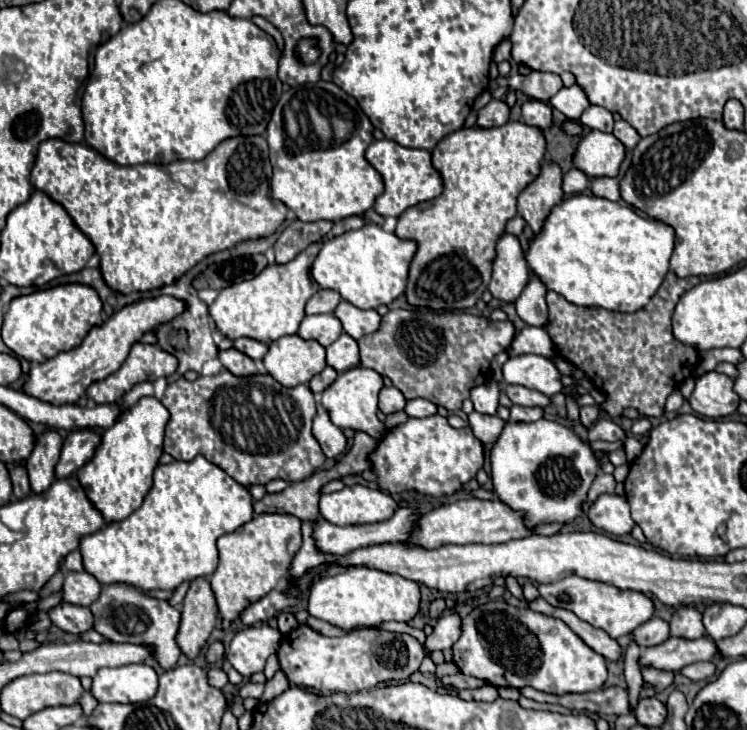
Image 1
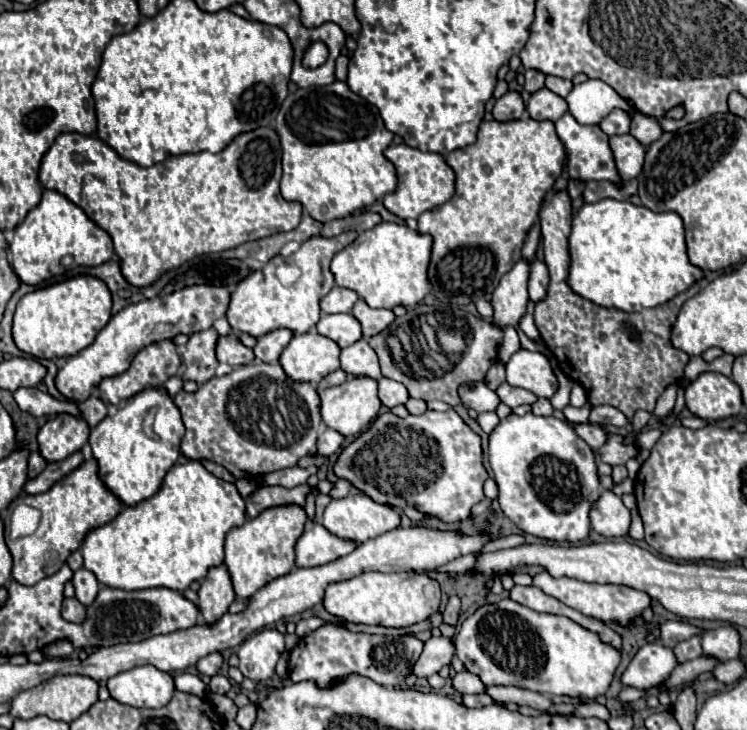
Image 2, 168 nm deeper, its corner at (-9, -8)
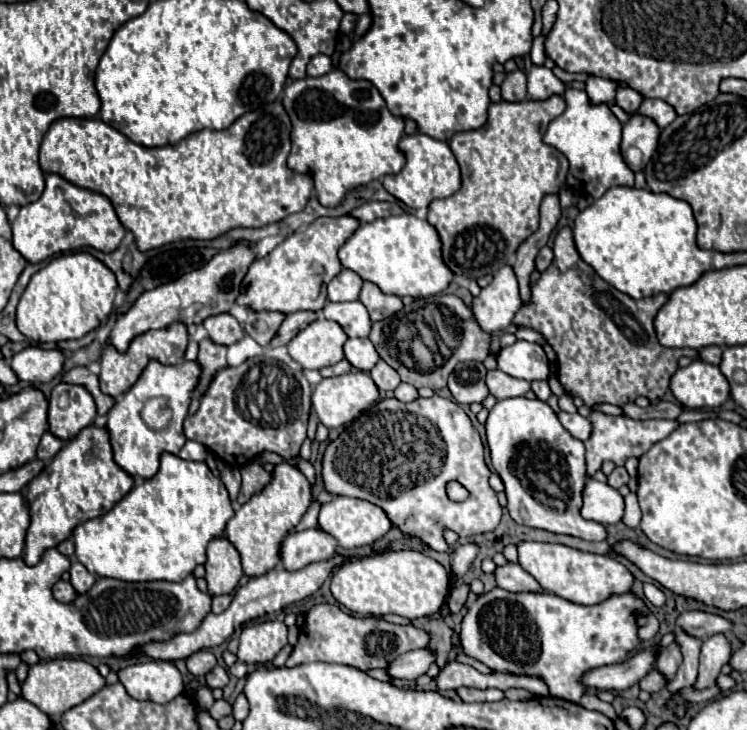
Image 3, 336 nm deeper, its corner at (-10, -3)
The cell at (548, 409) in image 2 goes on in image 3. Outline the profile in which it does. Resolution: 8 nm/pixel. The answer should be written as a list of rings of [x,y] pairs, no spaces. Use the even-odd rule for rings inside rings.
[[[534,381],[532,383],[532,391],[534,391],[536,399],[540,399],[540,401],[548,401],[550,395],[552,395],[552,391],[548,387],[548,381]]]

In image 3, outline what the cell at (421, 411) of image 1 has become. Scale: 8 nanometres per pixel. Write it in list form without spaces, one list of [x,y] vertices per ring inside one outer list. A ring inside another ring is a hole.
[[[400,383],[400,385],[396,387],[396,391],[394,391],[394,397],[396,397],[398,401],[416,401],[420,395],[418,395],[418,391],[416,391],[412,385]]]

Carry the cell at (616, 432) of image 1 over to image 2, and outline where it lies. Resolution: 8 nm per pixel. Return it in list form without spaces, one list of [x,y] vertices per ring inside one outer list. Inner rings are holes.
[[[569,422],[569,426],[577,432],[577,436],[579,438],[583,438],[593,450],[597,450],[599,446],[603,446],[605,444],[605,440],[607,440],[607,432],[605,432],[605,428],[601,428],[601,426],[595,426],[595,424],[573,424],[573,422]]]

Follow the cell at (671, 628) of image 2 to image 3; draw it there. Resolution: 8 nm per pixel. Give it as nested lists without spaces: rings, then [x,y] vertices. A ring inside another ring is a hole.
[[[688,611],[688,613],[682,613],[678,615],[676,619],[676,625],[696,637],[696,639],[708,639],[710,635],[716,635],[716,633],[728,633],[730,631],[730,621],[726,621],[724,617],[718,617],[718,615],[712,615],[712,613],[706,613],[706,611]]]

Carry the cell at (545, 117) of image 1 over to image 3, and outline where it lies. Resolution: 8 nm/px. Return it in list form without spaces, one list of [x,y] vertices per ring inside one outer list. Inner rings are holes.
[[[532,67],[528,71],[528,99],[546,101],[552,95],[564,95],[564,83],[546,67]]]

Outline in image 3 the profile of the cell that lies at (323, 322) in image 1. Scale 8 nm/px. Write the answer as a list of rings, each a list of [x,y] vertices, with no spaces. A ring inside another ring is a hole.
[[[360,301],[350,303],[326,303],[322,309],[324,317],[336,321],[348,337],[368,337],[372,321],[366,307]]]

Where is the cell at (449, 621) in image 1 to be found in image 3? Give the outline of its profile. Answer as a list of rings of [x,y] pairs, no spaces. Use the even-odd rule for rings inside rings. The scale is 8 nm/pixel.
[[[430,647],[414,649],[414,651],[408,651],[406,655],[400,655],[388,667],[388,673],[394,679],[410,679],[410,681],[414,681],[420,675],[424,675],[434,661],[436,661],[436,653]]]

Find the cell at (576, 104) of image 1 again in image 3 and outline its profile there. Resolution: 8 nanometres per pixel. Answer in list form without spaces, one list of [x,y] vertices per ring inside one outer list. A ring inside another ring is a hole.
[[[588,77],[586,81],[586,95],[592,105],[610,105],[614,101],[618,85],[604,77]]]

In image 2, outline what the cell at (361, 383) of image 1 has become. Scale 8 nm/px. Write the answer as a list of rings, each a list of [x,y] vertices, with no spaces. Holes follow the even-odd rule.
[[[355,376],[343,382],[341,386],[319,390],[319,398],[321,398],[319,412],[323,422],[343,436],[359,436],[361,432],[365,432],[377,418],[381,408],[381,400],[377,396],[377,382],[367,376]]]

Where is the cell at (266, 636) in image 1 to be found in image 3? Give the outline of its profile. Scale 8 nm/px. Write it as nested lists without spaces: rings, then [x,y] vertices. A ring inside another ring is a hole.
[[[264,621],[246,625],[240,633],[238,659],[246,665],[270,663],[286,645],[286,625],[280,621]]]

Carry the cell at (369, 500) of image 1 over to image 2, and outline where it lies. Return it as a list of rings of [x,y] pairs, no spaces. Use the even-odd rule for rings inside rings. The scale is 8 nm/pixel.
[[[349,494],[341,500],[331,500],[329,506],[325,508],[323,520],[321,520],[321,524],[331,534],[335,534],[337,538],[343,538],[343,540],[353,540],[353,542],[365,542],[365,540],[377,538],[377,536],[397,528],[399,522],[401,522],[401,518],[399,518],[399,512],[395,508],[377,504],[365,494]]]

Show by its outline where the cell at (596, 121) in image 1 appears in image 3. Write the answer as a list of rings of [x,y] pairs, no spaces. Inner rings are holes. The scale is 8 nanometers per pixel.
[[[618,87],[618,93],[616,93],[616,105],[618,105],[624,113],[636,115],[640,103],[642,103],[642,97],[638,95],[638,91],[634,91],[634,89],[630,89],[630,87],[628,87],[628,89],[620,89],[620,87]]]

